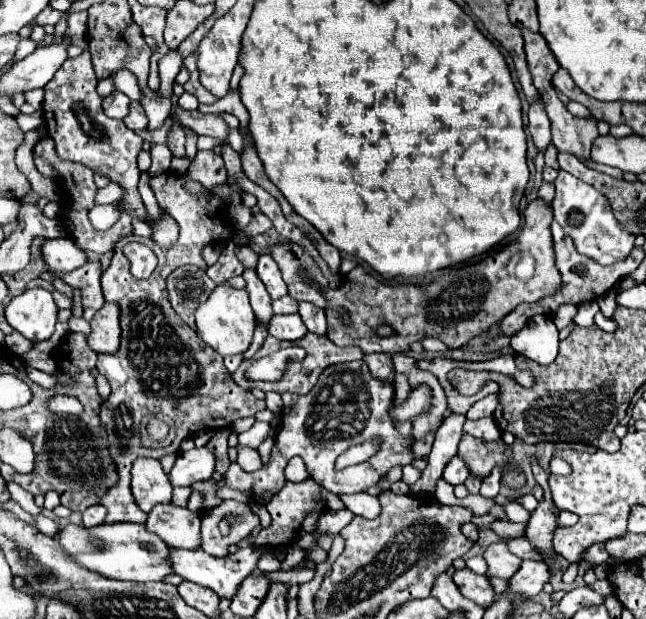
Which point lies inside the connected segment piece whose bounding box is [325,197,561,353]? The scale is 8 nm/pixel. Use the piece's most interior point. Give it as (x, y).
(455, 305)

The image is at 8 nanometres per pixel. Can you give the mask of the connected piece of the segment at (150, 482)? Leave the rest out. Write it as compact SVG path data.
M137 459L131 469L131 489L137 505L149 513L157 503L171 501L171 483L157 459Z

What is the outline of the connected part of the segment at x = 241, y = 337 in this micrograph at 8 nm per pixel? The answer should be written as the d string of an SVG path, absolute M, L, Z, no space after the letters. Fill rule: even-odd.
M227 283L217 285L215 291L209 295L209 299L195 311L195 319L197 319L197 335L203 339L203 343L211 345L223 357L245 353L253 341L255 313L249 305L245 289L233 289Z

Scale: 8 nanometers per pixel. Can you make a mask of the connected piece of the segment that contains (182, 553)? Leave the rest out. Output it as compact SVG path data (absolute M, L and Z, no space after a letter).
M241 547L237 553L231 553L227 557L211 557L203 551L189 551L189 549L171 549L171 569L175 569L177 575L181 575L187 581L195 581L197 585L213 589L219 597L233 597L241 581L257 567L259 557L265 551L259 547Z

